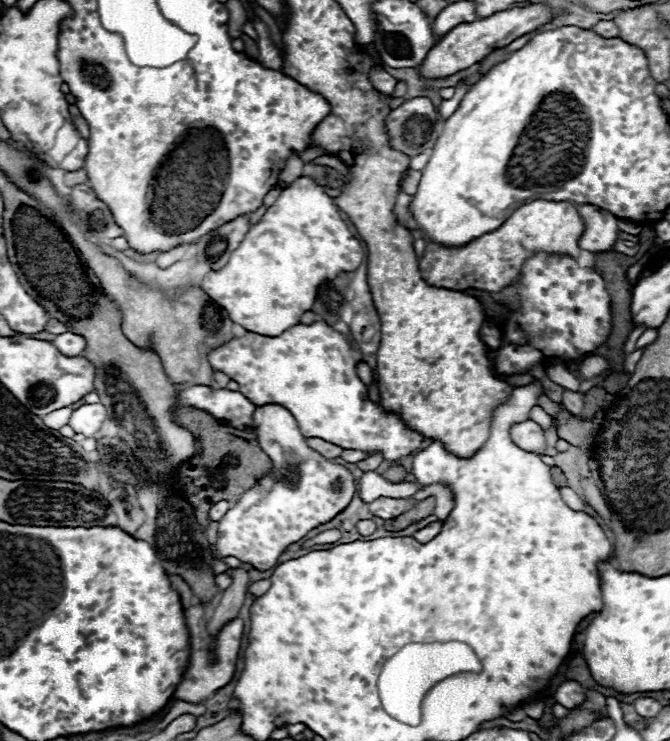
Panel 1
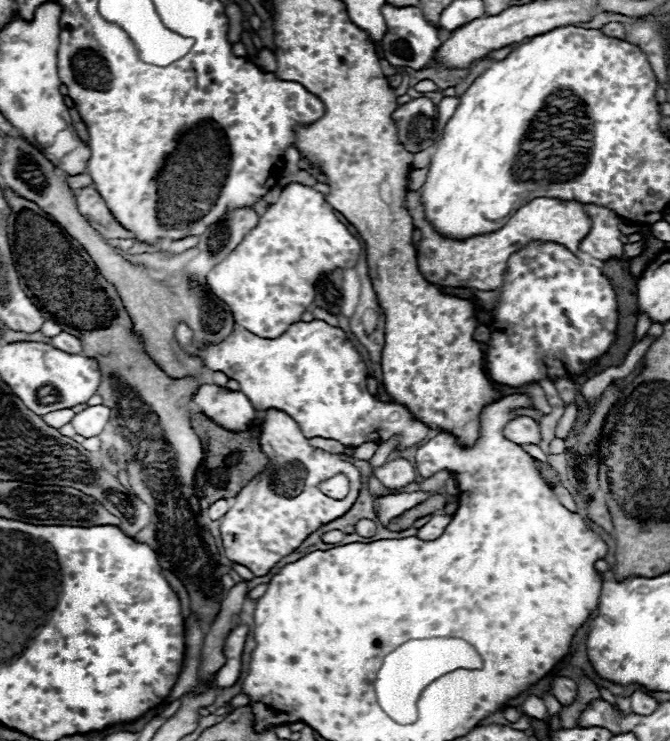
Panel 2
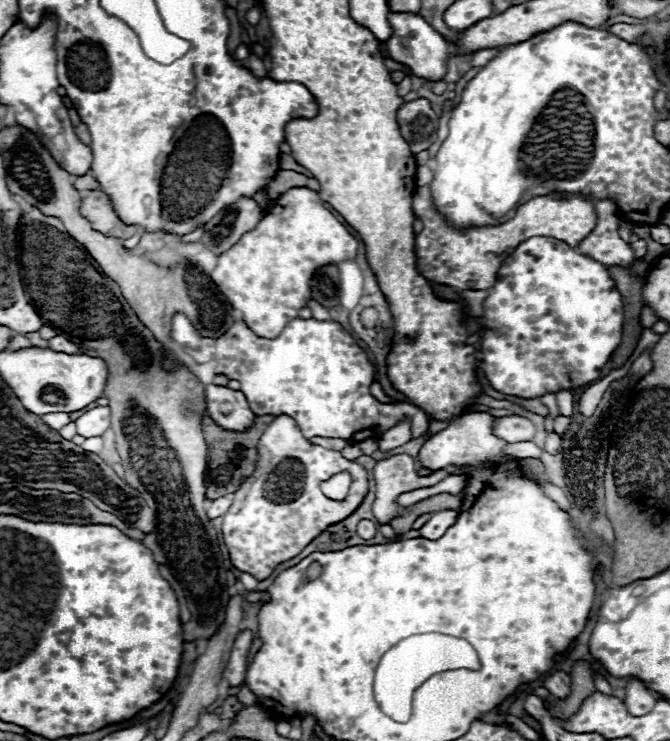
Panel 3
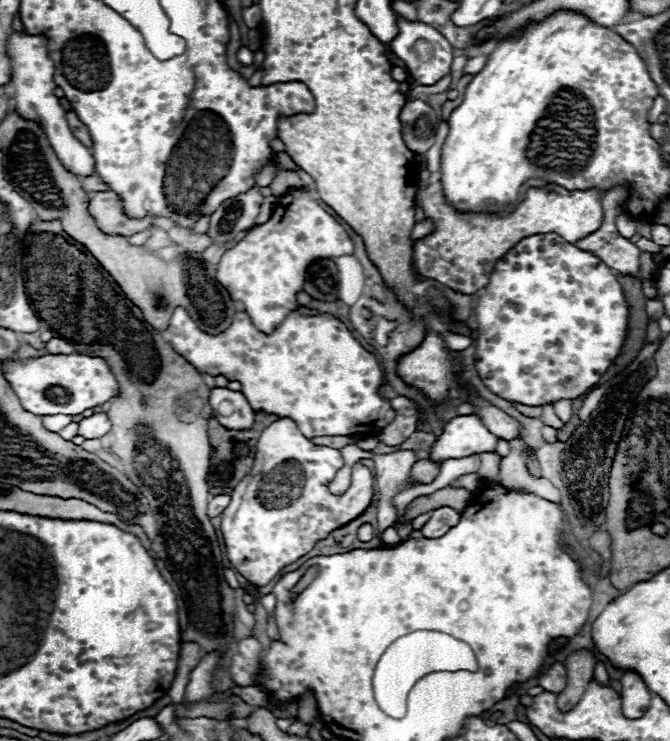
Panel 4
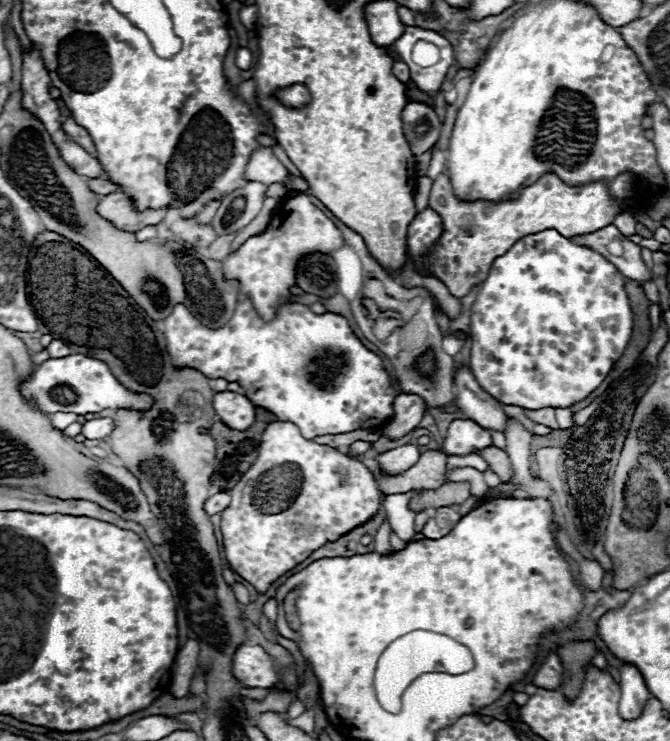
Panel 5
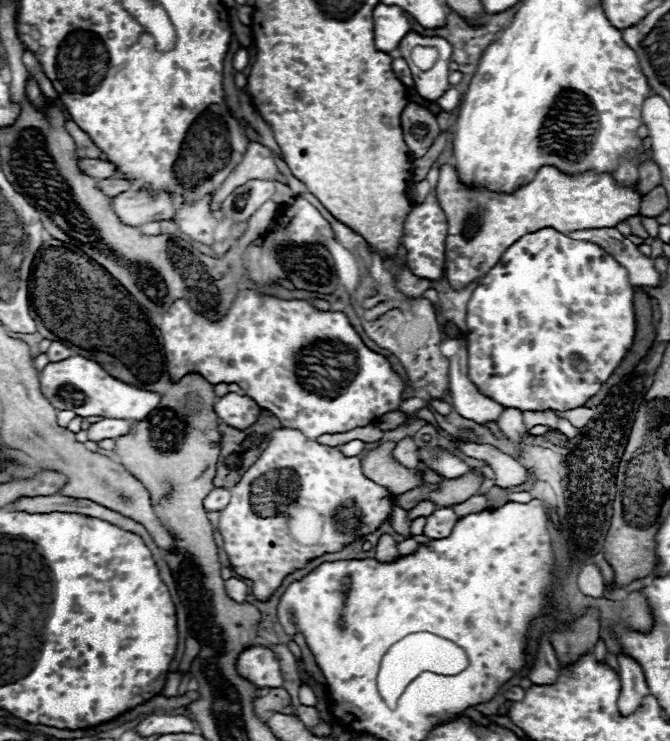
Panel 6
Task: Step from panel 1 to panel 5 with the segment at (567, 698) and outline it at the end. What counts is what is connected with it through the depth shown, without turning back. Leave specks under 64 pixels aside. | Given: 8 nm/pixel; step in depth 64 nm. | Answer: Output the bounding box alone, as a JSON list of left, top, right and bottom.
[534,654,564,690]

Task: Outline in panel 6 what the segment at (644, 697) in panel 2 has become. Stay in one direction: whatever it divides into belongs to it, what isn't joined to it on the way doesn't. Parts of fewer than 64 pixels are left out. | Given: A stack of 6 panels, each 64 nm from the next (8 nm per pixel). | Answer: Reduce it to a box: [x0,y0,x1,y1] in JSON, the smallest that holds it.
[618,652,650,716]

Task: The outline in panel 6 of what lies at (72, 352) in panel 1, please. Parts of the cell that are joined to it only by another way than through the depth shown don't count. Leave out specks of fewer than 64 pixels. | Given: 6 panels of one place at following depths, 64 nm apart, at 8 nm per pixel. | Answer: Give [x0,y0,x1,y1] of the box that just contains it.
[46,342,72,362]

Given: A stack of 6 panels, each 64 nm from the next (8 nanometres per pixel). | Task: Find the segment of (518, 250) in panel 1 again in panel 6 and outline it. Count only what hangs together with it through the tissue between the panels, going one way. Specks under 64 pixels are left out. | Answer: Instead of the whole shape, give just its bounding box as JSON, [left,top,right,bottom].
[436,164,640,290]

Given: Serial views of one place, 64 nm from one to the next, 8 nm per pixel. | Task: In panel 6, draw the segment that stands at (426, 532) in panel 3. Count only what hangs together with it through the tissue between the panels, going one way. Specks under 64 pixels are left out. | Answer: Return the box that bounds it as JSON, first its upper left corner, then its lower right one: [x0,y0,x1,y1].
[424,508,458,540]

